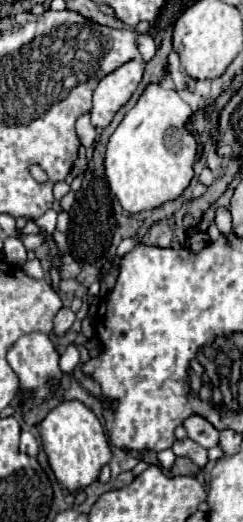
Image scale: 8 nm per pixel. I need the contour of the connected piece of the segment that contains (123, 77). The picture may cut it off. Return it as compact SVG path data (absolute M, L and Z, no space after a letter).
M135 58L127 64L119 66L115 72L107 74L93 92L93 108L91 108L91 122L97 128L109 126L115 112L131 98L143 78L145 62Z

